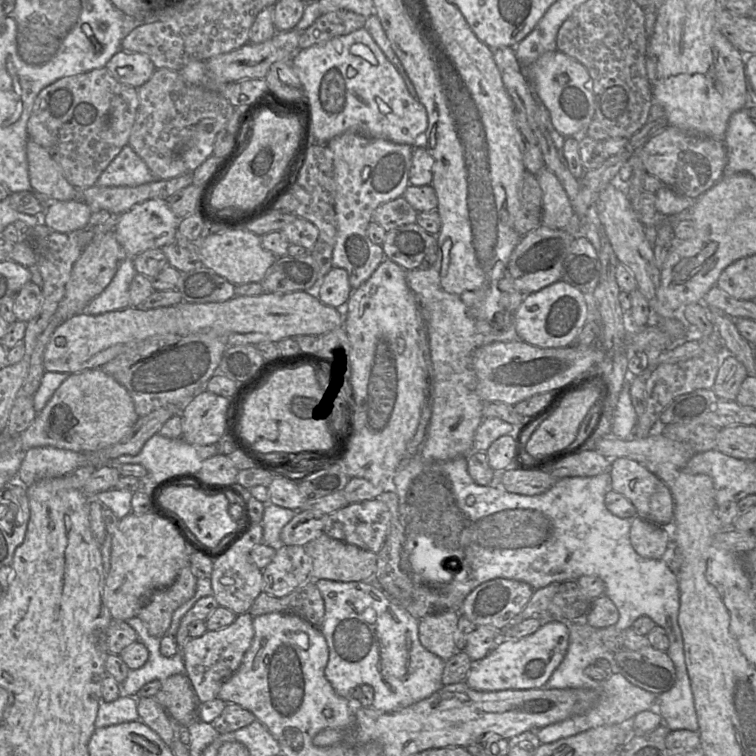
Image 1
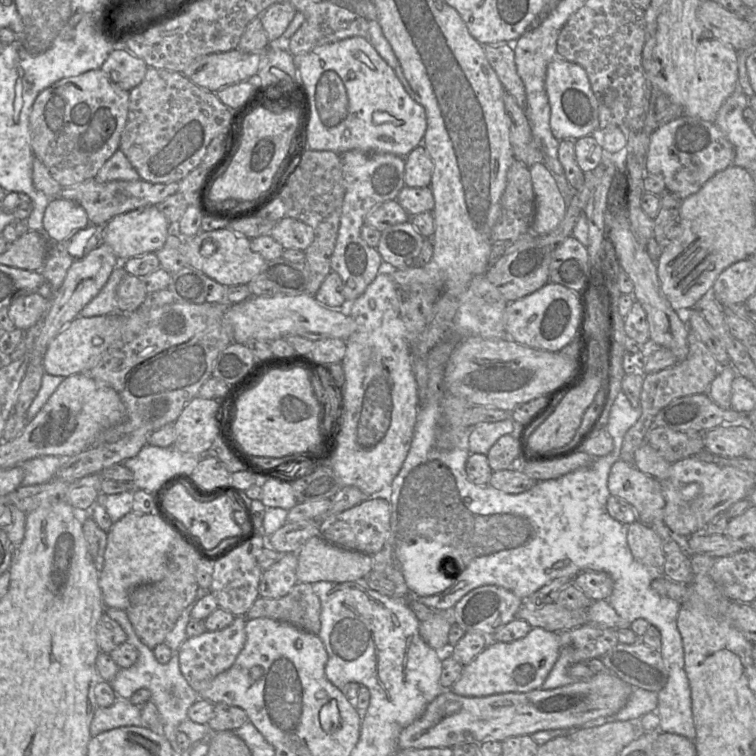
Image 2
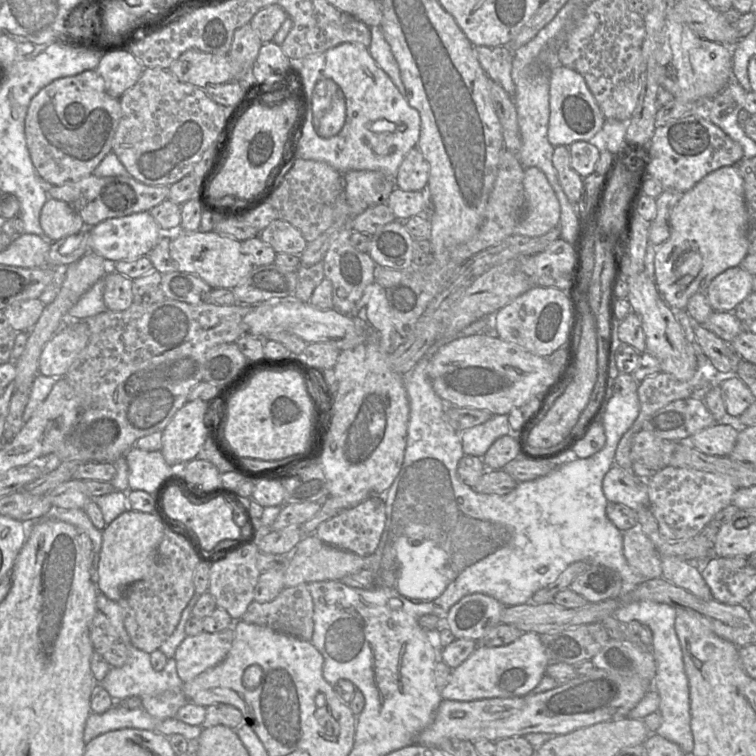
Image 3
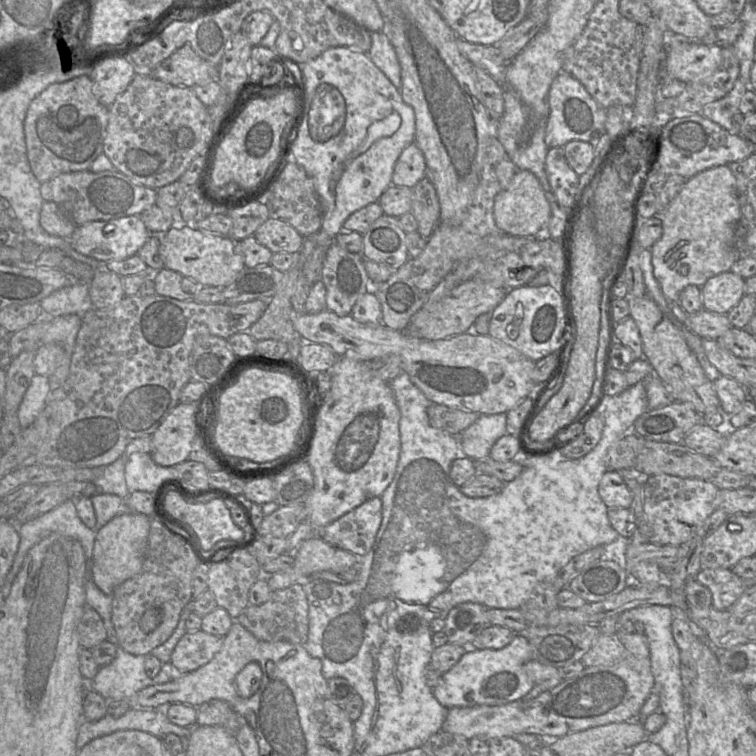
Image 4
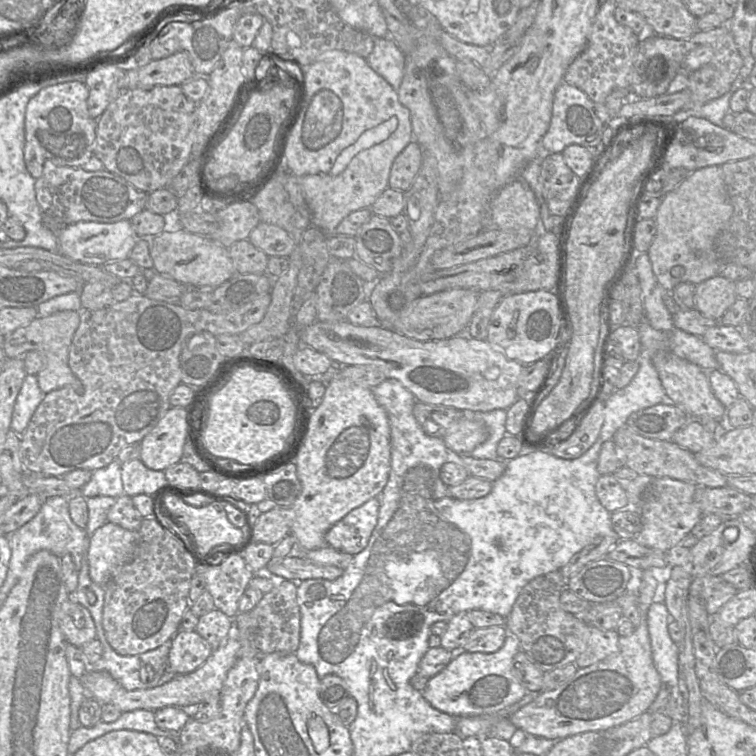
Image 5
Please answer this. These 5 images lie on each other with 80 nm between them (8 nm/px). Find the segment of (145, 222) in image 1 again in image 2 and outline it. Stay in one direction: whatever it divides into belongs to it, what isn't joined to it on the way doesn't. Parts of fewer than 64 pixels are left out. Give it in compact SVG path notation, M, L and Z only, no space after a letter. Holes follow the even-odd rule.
M156 205L141 207L110 219L104 225L103 242L108 244L120 261L142 256L146 253L155 253L161 249L173 226L167 218L159 211Z

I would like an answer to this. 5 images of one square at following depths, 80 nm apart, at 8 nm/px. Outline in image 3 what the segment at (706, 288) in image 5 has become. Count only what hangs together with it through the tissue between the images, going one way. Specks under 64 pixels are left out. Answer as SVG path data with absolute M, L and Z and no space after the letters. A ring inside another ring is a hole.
M735 266L718 274L705 290L705 295L714 311L733 312L753 290L754 276Z

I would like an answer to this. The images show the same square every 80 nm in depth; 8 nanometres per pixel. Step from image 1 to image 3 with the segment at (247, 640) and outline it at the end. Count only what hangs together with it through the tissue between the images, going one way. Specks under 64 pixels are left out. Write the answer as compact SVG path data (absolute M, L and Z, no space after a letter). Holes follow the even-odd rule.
M232 627L217 633L202 631L196 636L186 636L174 656L180 679L189 682L221 663L230 651L233 639Z

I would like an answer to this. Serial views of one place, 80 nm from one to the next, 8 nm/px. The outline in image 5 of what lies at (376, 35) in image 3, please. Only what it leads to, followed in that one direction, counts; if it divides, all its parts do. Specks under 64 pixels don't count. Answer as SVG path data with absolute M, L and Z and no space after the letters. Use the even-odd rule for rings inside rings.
M374 37L374 47L366 58L368 65L396 91L404 76L405 55L390 37Z

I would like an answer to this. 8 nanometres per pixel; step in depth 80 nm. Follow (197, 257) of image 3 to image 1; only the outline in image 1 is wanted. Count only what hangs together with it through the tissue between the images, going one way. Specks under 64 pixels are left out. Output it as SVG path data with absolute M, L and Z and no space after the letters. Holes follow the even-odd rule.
M226 228L223 232L211 234L197 240L202 264L228 280L233 285L260 283L277 257L266 250L261 236L246 229Z

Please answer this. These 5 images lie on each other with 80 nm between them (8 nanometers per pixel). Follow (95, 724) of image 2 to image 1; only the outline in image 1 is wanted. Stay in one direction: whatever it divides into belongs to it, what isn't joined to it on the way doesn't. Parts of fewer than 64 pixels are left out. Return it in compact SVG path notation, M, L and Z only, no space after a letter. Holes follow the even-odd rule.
M120 696L112 702L101 702L95 719L95 728L103 728L139 719L137 697Z

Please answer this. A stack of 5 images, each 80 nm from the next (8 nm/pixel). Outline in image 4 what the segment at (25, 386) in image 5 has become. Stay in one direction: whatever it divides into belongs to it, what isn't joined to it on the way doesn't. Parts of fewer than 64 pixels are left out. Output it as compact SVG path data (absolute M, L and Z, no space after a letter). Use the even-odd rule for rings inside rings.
M35 374L17 411L22 429L28 428L42 412L50 391L49 377Z

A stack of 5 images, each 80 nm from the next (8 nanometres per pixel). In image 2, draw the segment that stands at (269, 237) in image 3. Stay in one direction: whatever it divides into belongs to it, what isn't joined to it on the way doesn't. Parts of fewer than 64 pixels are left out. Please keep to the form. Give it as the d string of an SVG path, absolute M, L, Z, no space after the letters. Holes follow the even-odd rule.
M291 217L279 220L269 232L284 249L298 249L305 252L314 240L311 226Z

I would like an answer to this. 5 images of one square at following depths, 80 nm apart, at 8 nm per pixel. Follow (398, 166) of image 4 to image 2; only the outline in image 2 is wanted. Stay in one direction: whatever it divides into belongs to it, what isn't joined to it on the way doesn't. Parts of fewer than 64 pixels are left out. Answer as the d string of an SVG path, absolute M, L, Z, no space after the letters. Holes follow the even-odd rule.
M420 144L405 157L404 182L409 187L430 186L434 163L425 147Z

